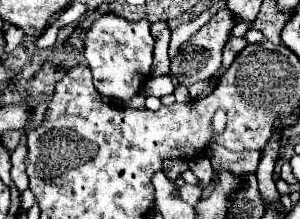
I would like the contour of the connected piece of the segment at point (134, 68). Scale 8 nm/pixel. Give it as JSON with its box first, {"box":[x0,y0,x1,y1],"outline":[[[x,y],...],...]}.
{"box":[84,16,154,100],"outline":[[[100,16],[86,34],[84,56],[92,70],[94,88],[108,98],[128,100],[140,94],[144,82],[150,76],[154,38],[150,34],[150,22],[128,22],[120,16]]]}

